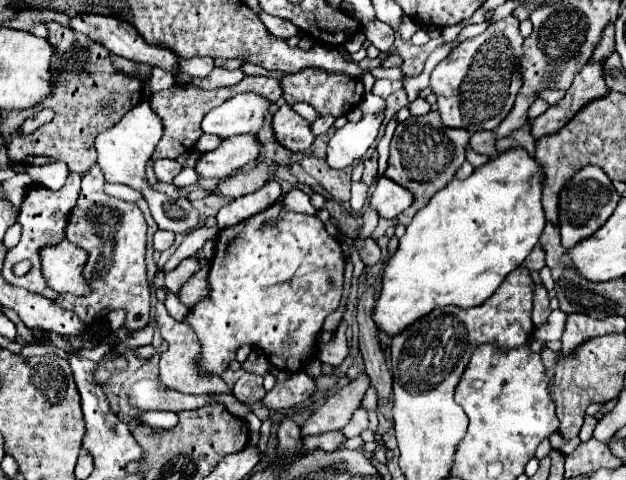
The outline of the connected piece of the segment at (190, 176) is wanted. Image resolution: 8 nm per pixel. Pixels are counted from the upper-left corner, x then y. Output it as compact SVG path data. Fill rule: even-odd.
M183 168L182 171L174 178L173 184L178 188L184 188L195 184L198 179L195 168Z

